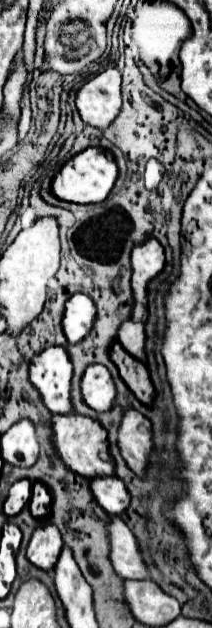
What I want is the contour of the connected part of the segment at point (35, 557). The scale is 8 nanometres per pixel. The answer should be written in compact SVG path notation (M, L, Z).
M42 521L30 539L26 551L28 561L42 571L52 571L60 551L62 551L62 537L56 525L52 521Z

